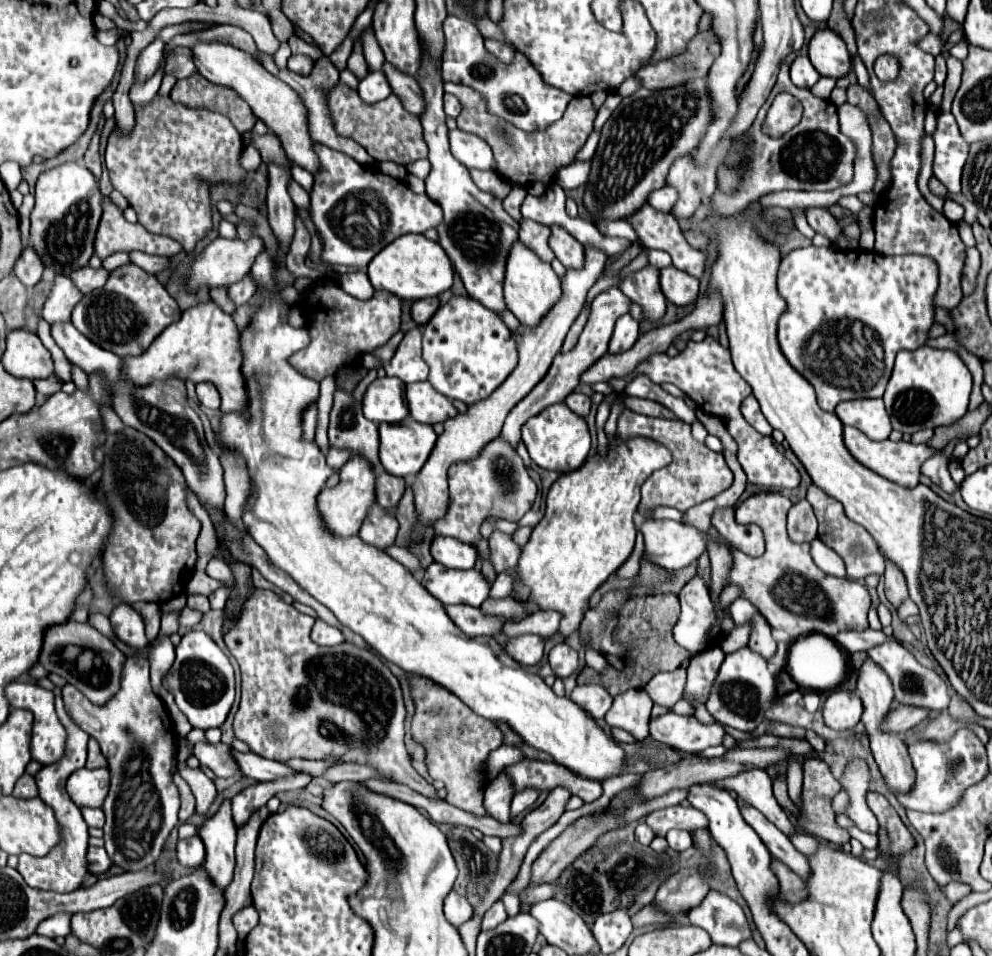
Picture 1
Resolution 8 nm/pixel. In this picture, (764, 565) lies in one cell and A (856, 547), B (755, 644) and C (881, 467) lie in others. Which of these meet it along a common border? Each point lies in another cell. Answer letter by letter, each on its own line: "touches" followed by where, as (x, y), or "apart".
A: touches (853, 578)
B: touches (765, 619)
C: apart

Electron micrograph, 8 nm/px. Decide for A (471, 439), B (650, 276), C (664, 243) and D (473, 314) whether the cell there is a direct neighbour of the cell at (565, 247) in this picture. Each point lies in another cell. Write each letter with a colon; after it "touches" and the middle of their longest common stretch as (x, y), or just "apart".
A: touches (585, 261)
B: apart
C: apart
D: apart

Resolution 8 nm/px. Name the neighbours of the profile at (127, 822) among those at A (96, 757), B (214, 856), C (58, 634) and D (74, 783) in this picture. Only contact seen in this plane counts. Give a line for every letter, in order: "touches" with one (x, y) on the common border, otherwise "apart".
A: touches (100, 749)
B: apart
C: touches (110, 699)
D: touches (108, 787)

